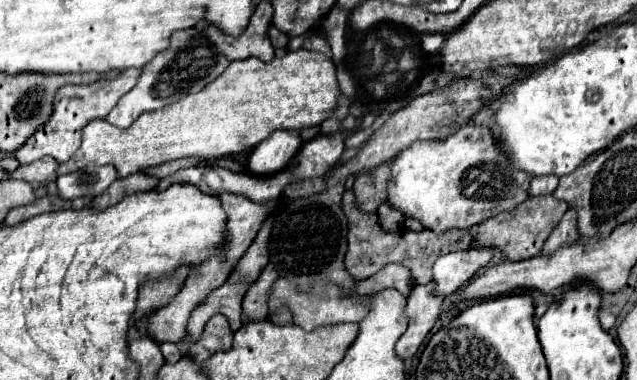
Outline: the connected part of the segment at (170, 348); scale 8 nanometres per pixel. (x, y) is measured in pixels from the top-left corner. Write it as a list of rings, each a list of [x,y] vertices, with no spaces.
[[[163,343],[161,351],[163,351],[163,357],[165,357],[167,363],[177,363],[181,359],[181,351],[173,343]]]

